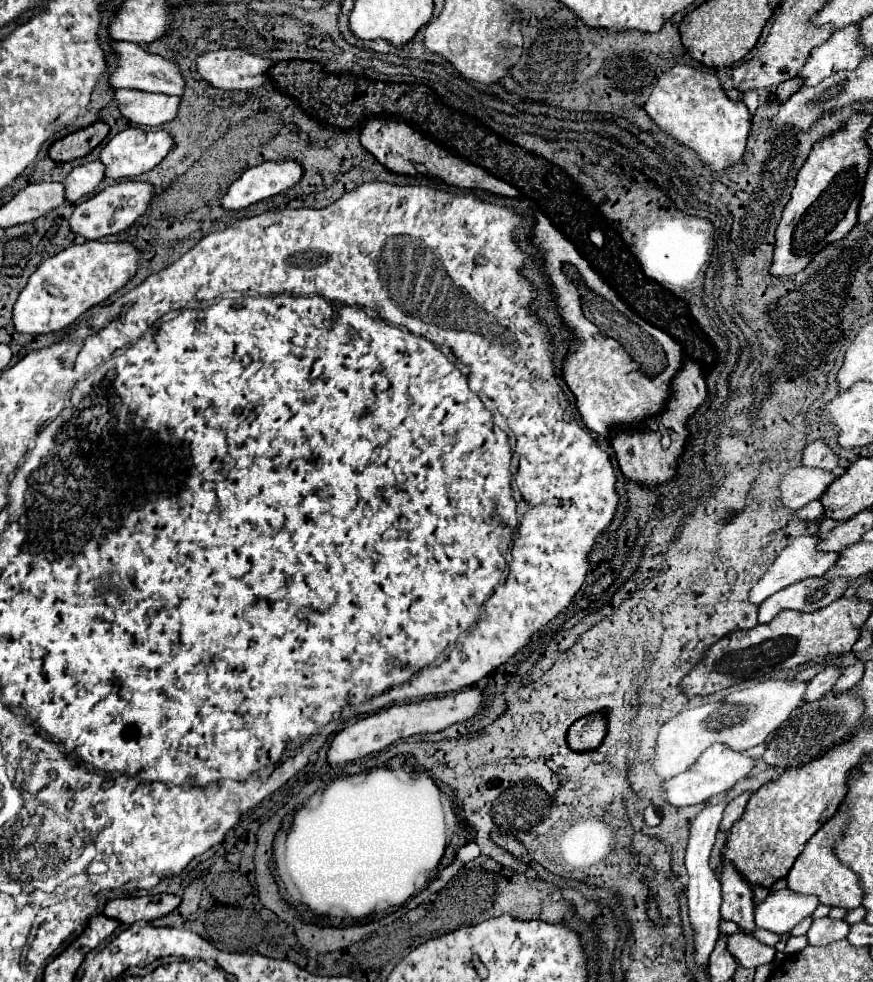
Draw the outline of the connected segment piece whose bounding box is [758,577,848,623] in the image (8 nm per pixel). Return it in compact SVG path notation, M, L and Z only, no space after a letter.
M820 577L804 579L792 587L786 587L784 591L770 595L758 607L758 621L770 623L784 609L794 609L800 613L812 613L816 609L822 609L844 593L846 583L846 579L836 579L836 583L824 583L824 579Z

